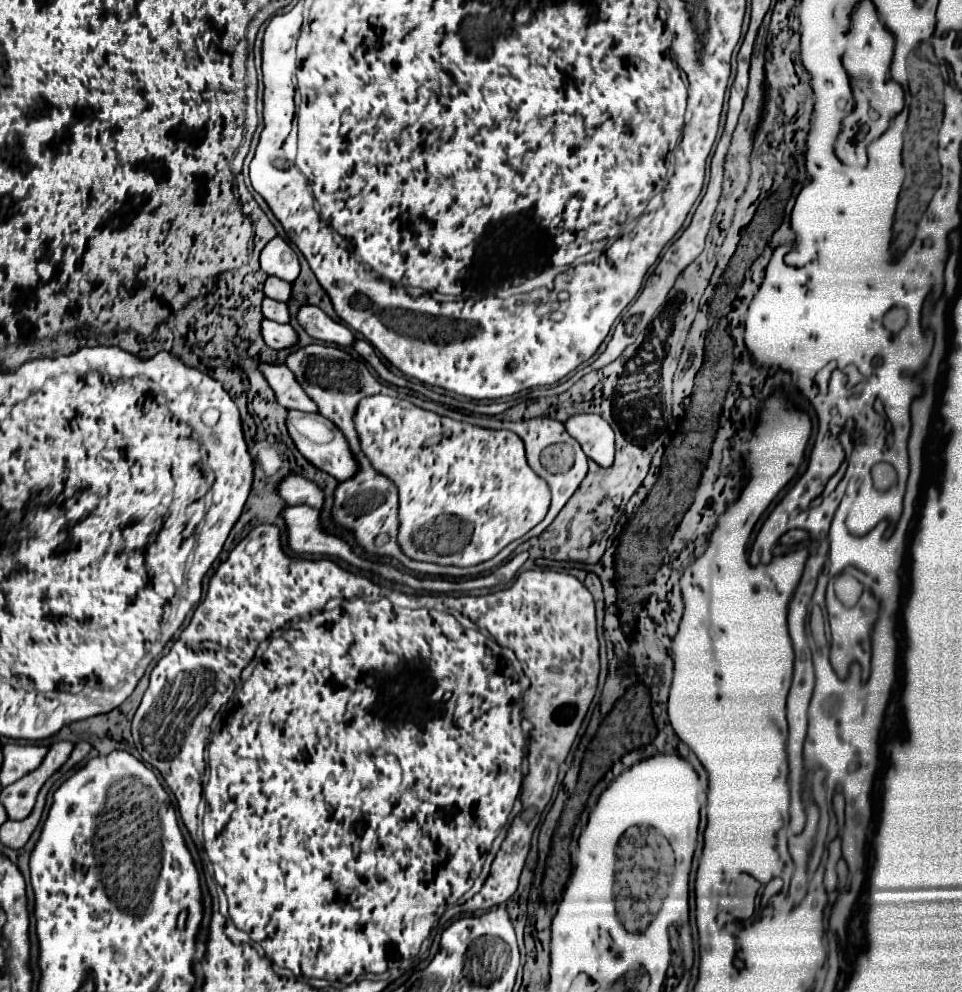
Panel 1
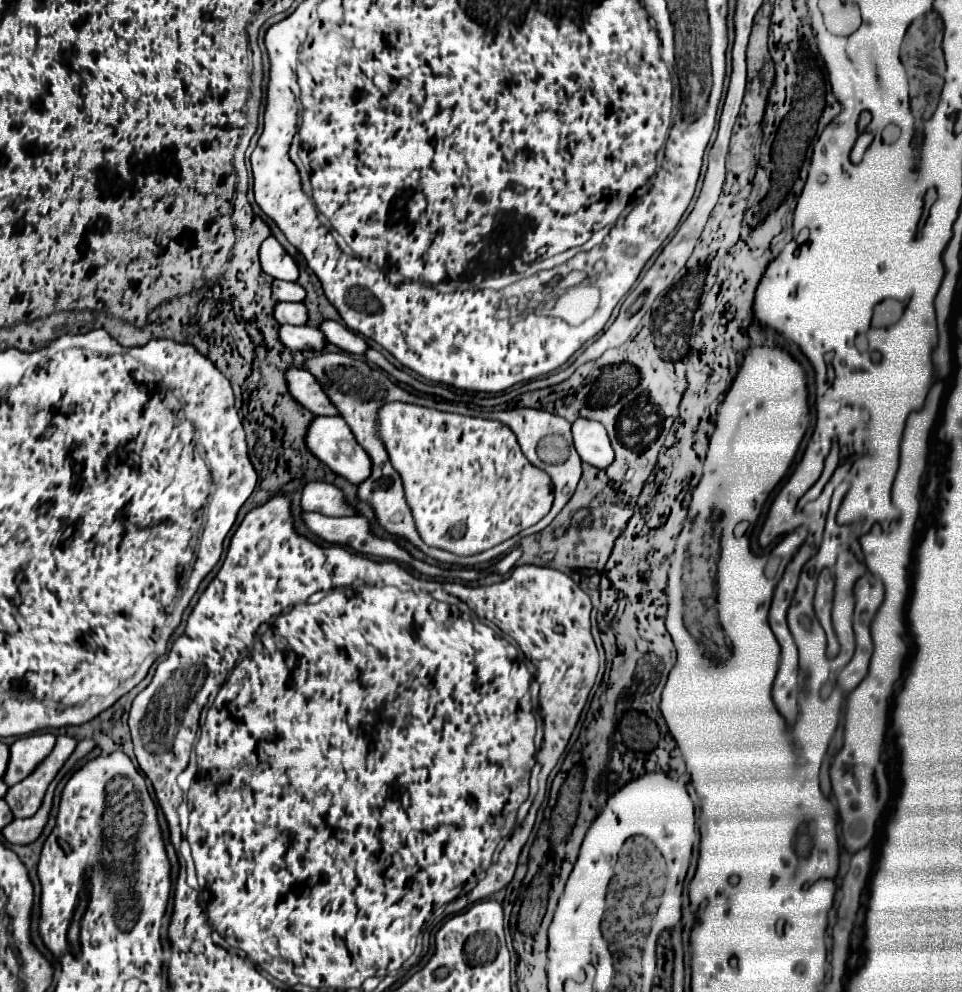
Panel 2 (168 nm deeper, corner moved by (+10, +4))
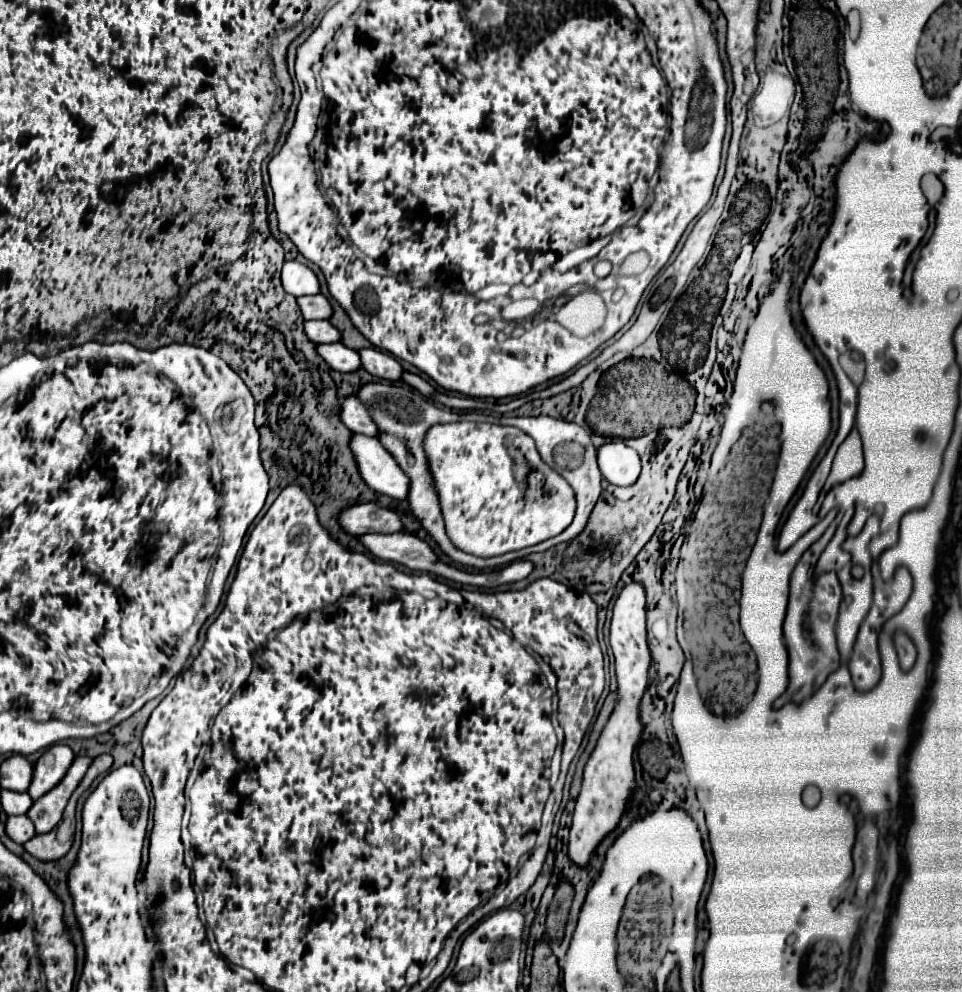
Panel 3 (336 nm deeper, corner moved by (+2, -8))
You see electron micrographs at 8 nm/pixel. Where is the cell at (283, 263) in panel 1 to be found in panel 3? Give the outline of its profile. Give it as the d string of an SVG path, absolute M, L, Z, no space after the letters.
M295 260L283 264L281 280L283 280L285 292L289 292L293 296L311 296L311 294L319 294L319 290L321 290L315 272Z

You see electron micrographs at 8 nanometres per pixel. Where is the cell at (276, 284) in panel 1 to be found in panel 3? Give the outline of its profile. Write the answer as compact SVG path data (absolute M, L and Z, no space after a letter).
M323 294L297 298L297 304L299 304L305 320L329 320L333 316L333 308Z

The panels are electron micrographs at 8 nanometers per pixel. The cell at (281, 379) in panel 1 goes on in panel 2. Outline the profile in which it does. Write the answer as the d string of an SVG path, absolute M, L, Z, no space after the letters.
M289 368L285 372L285 384L289 386L287 392L293 400L297 400L303 408L307 408L313 414L329 414L335 416L337 410L333 410L333 404L329 404L329 398L321 392L321 386L313 376L301 368Z

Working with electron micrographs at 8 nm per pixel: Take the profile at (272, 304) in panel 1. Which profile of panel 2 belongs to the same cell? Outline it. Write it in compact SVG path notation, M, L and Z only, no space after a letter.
M277 302L273 306L273 316L279 324L305 324L307 308L301 302Z

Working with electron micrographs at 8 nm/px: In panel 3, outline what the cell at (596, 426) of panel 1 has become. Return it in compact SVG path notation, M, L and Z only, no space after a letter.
M615 440L597 448L597 462L603 478L615 486L631 486L641 474L641 458L625 442Z

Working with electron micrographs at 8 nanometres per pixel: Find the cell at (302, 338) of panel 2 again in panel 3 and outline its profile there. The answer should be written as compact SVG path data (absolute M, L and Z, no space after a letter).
M337 342L337 344L319 344L317 346L321 356L325 358L325 362L339 372L355 372L361 368L361 356L357 350L347 348L345 344Z

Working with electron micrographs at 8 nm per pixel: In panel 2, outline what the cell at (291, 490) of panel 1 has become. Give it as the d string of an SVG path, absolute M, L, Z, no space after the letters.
M309 482L301 494L301 508L305 512L321 512L325 516L351 516L355 510L347 506L343 492L327 482Z

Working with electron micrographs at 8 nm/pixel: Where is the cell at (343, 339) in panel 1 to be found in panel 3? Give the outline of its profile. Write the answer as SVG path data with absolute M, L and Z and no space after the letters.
M367 348L367 350L359 350L361 352L361 362L363 362L363 368L373 374L373 376L379 376L379 378L385 378L385 380L401 380L403 378L403 366L397 362L397 358L393 358L391 354L385 354L385 352L379 352L379 350L373 350L373 348Z

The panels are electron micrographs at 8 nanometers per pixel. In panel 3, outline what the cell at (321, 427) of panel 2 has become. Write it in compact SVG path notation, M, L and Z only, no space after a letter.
M353 434L351 448L361 468L361 478L369 482L369 488L395 500L407 498L409 476L401 470L397 460L391 456L389 450L385 450L385 446L377 438Z

